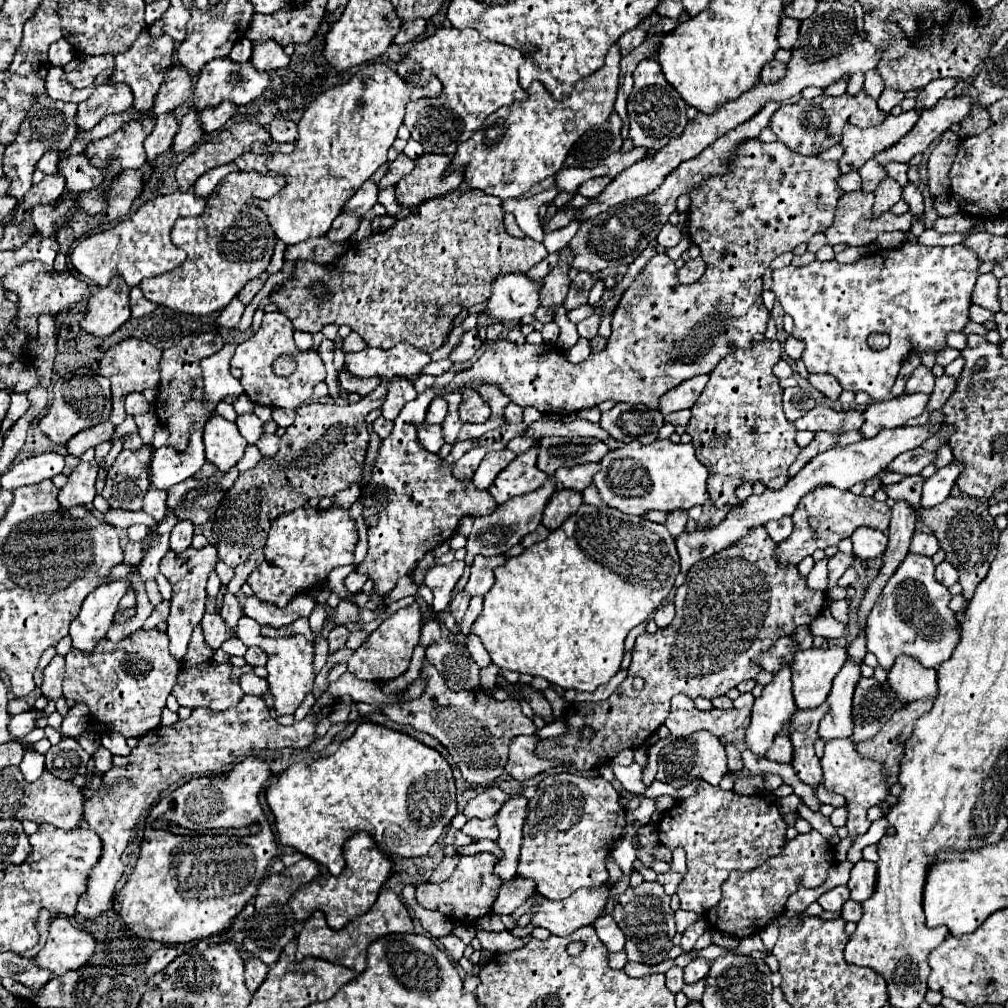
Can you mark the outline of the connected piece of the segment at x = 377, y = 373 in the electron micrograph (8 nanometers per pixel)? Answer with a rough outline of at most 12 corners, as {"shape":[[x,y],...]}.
{"shape":[[411,345],[345,353],[345,369],[369,377],[417,379],[429,355]]}

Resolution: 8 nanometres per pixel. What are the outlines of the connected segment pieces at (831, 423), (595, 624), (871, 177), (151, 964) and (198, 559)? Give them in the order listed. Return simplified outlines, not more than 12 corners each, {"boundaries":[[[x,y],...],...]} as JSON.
{"boundaries":[[[817,405],[795,421],[797,431],[847,433],[865,423],[861,409]],[[581,505],[495,569],[497,667],[595,691],[679,575],[665,525]],[[865,163],[861,173],[861,191],[871,193],[887,177],[879,163]],[[163,945],[145,965],[147,977],[165,969],[179,953]],[[215,545],[169,551],[161,575],[171,583],[167,635],[173,655],[187,651],[203,619]]]}

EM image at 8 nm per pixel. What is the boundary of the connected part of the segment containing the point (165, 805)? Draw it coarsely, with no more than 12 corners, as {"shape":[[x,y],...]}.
{"shape":[[261,757],[187,781],[153,811],[181,827],[267,821]]}

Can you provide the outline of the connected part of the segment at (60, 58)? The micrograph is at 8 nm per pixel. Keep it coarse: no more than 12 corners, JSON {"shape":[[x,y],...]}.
{"shape":[[65,39],[49,47],[49,63],[63,67],[75,49]]}

